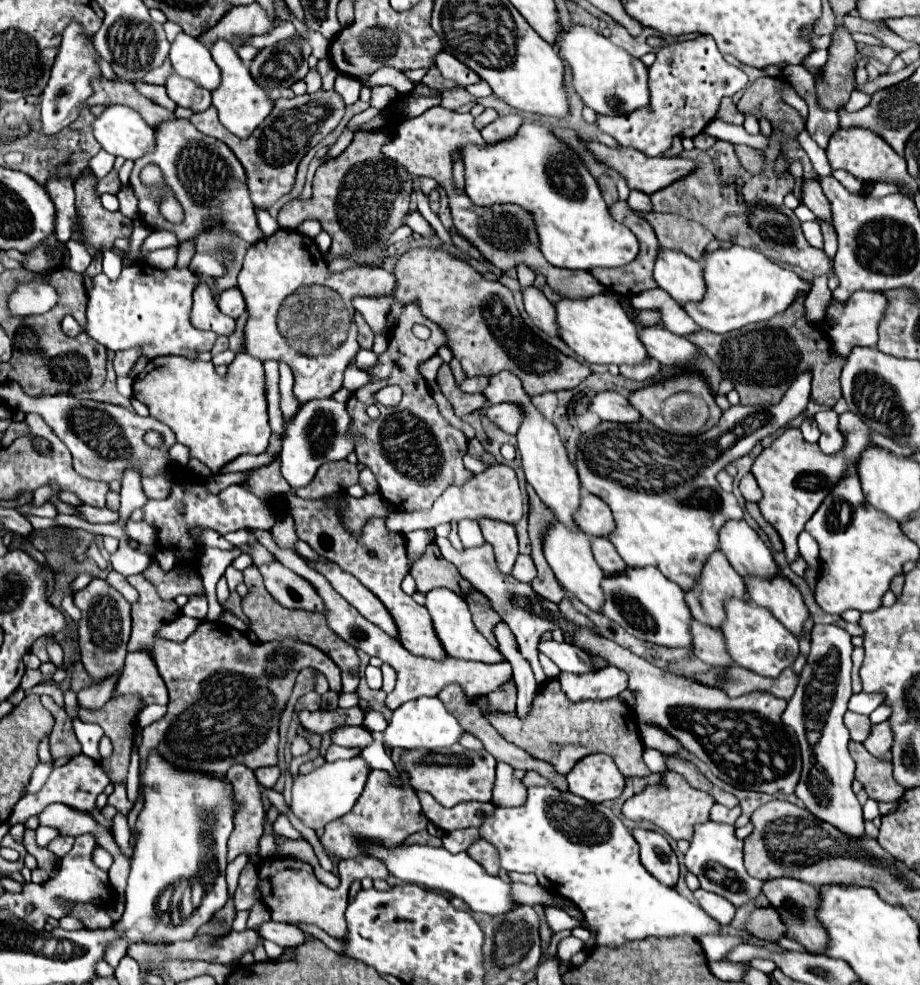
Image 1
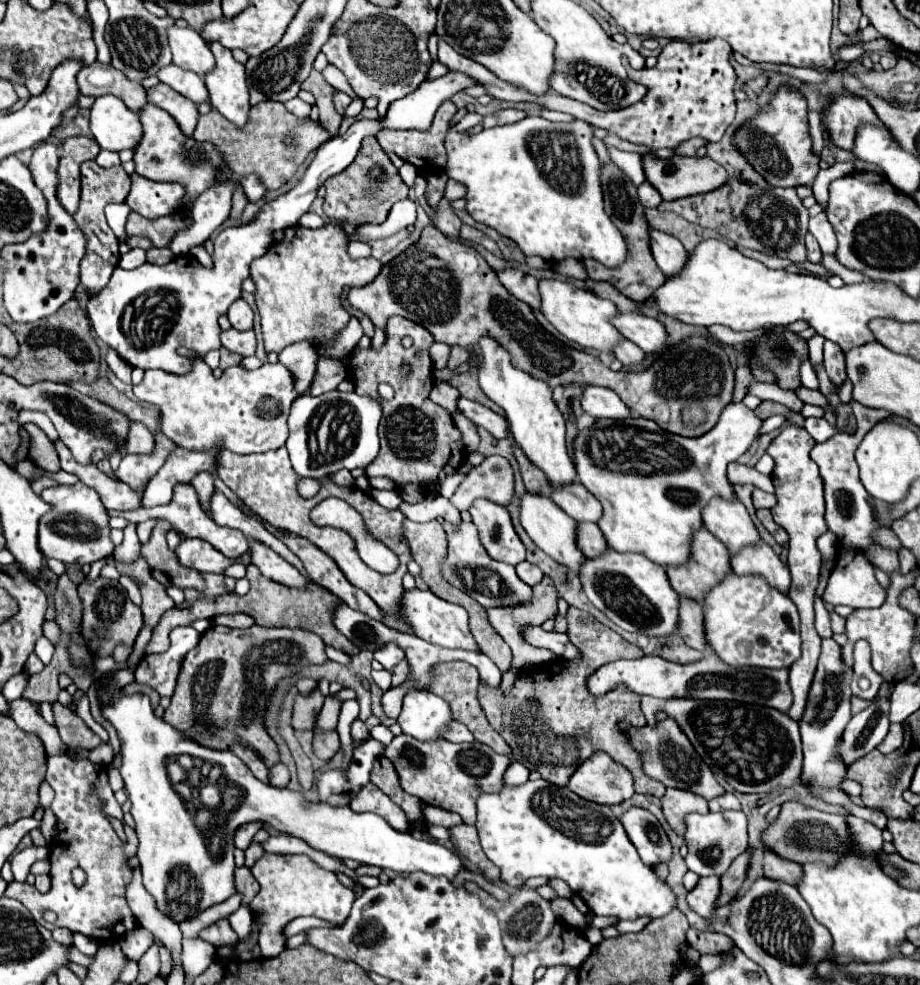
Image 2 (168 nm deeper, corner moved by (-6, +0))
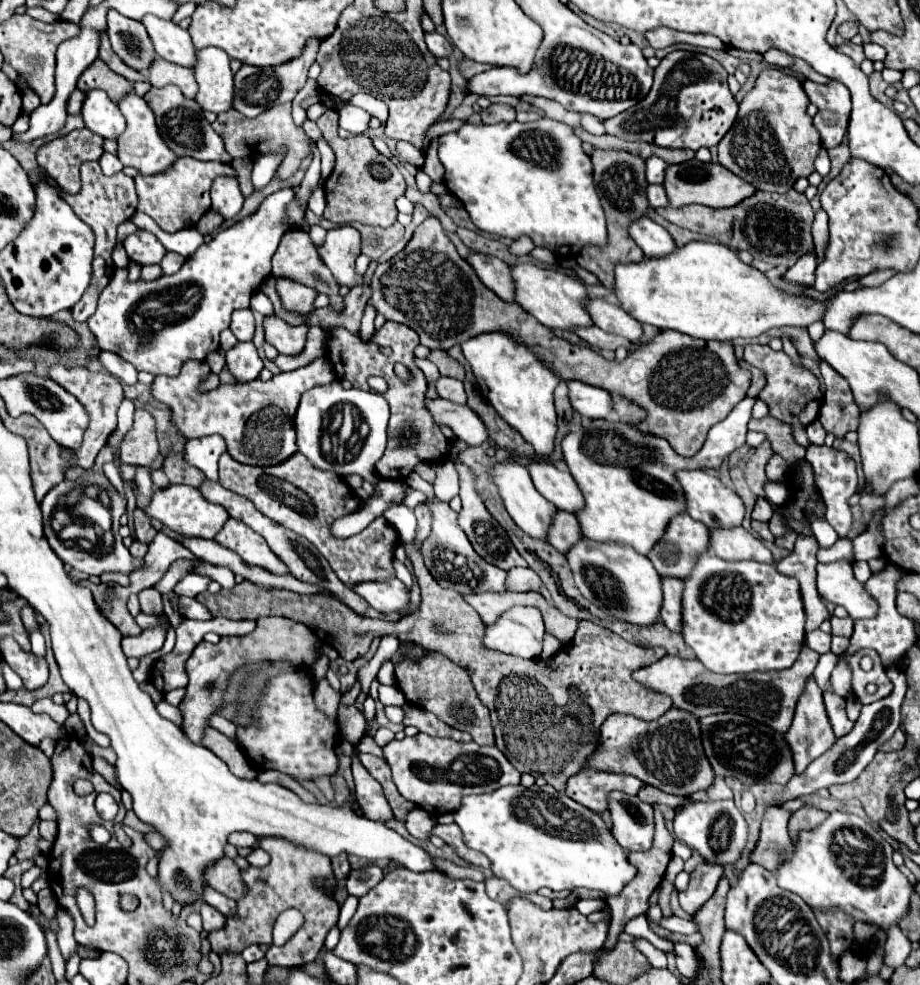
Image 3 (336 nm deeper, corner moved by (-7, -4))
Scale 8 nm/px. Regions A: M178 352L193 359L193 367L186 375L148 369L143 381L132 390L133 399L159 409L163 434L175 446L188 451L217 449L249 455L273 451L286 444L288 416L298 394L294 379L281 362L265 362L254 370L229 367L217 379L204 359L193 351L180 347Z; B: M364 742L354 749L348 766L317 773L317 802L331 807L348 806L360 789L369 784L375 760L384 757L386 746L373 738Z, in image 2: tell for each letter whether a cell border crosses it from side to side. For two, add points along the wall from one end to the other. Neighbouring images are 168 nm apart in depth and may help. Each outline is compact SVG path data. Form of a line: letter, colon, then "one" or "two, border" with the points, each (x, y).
A: one
B: one

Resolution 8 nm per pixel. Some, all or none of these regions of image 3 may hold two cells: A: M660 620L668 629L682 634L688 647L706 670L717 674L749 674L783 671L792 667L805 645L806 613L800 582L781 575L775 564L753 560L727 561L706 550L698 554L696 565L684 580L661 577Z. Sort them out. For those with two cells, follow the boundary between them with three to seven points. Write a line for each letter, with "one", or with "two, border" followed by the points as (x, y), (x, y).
A: two, border (683, 580), (680, 612), (681, 627), (679, 632)

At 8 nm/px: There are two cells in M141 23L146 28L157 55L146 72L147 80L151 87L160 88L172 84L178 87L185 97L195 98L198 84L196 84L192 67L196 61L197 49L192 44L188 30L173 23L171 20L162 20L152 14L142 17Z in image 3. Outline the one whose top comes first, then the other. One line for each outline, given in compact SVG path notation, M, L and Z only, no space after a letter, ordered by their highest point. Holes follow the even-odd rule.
M152 14L142 17L141 23L150 36L157 56L181 67L194 66L197 49L192 44L188 30Z
M160 56L155 57L150 64L146 76L151 87L160 88L172 84L178 87L185 97L195 98L198 91L192 68L175 65Z

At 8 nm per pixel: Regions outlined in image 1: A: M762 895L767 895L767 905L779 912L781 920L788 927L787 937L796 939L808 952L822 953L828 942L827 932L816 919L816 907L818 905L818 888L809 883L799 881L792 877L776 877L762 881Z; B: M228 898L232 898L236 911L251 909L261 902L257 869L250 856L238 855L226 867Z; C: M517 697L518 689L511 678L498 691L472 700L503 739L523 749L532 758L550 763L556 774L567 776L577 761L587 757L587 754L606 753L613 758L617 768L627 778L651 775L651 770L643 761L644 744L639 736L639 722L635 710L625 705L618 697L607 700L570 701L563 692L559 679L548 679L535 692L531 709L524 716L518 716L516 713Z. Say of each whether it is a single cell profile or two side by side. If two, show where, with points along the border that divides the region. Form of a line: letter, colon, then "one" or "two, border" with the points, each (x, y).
A: one
B: two, border (252, 860), (240, 870), (233, 897)
C: two, border (488, 695), (488, 703), (497, 710), (515, 710)

